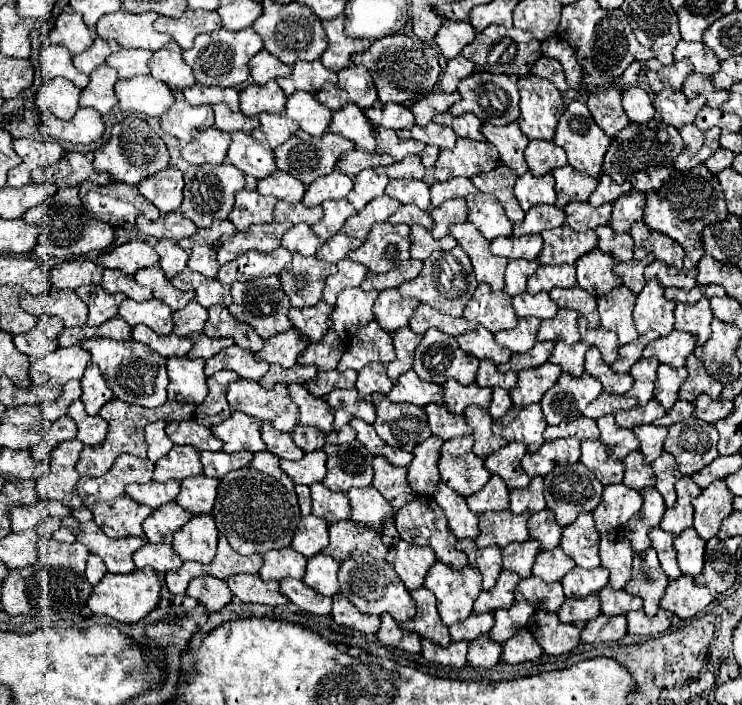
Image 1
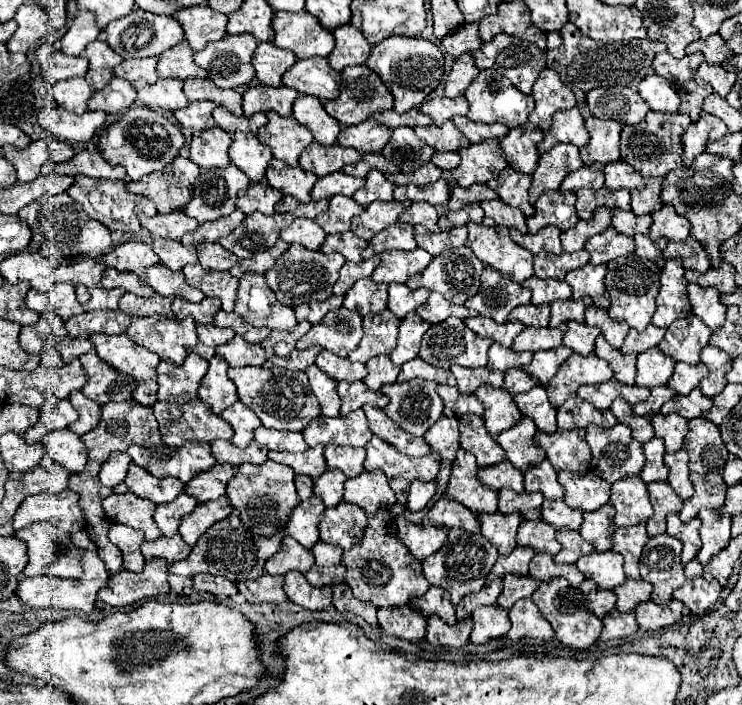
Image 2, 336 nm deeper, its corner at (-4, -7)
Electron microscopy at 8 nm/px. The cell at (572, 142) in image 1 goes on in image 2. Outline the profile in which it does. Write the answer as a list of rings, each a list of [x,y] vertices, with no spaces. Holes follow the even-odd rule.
[[[589,117],[585,121],[587,129],[589,129],[589,143],[583,145],[581,151],[581,159],[585,165],[593,165],[593,163],[613,163],[619,159],[619,133],[623,129],[621,123],[613,121],[613,119],[595,119]]]

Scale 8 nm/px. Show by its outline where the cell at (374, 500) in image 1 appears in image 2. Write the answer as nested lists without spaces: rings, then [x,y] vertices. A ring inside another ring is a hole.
[[[363,471],[361,475],[345,481],[345,501],[359,505],[367,515],[377,513],[381,507],[391,507],[397,499],[385,479],[383,471]]]

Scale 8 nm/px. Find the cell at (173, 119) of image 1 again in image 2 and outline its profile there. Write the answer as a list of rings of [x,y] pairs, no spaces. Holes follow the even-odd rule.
[[[193,101],[189,103],[189,107],[177,109],[173,115],[183,127],[191,131],[205,131],[205,129],[213,129],[215,125],[215,119],[211,115],[215,107],[217,105],[213,101]]]

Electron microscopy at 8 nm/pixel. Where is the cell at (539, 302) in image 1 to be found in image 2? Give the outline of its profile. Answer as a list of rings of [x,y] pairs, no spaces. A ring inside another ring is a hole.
[[[531,277],[521,283],[523,287],[529,287],[533,291],[533,305],[539,303],[553,303],[557,299],[569,299],[571,297],[571,287],[567,281],[557,281],[557,279],[539,279]]]

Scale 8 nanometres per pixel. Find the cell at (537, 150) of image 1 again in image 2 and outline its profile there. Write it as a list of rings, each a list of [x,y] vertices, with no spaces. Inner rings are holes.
[[[573,107],[573,109],[557,111],[551,129],[545,133],[545,139],[539,143],[539,151],[547,151],[557,143],[571,143],[583,147],[587,141],[589,141],[589,133],[585,127],[585,119],[581,117],[581,111]]]

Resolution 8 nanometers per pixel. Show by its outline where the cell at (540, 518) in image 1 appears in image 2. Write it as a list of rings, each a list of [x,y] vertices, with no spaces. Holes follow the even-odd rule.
[[[545,499],[543,501],[543,519],[555,529],[573,527],[579,529],[583,523],[583,509],[569,507],[563,499]]]

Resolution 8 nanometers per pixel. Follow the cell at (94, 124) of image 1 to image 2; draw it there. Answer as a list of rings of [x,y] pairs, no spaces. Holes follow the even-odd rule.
[[[56,106],[52,109],[41,109],[41,113],[37,115],[37,122],[45,131],[51,133],[57,139],[61,139],[61,141],[67,141],[67,143],[87,143],[87,141],[91,141],[95,131],[105,123],[105,117],[107,117],[105,111],[85,111],[83,115],[73,115],[73,113],[65,111],[63,107]]]

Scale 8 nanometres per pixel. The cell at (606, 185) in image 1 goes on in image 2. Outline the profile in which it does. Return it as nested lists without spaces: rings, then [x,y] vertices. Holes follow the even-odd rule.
[[[623,159],[605,165],[605,187],[609,189],[641,189],[645,185],[645,179],[639,171],[629,167],[629,163],[623,163]]]

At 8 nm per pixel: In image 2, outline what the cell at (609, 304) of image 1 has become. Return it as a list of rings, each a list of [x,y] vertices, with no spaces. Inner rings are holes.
[[[635,253],[617,257],[609,261],[607,265],[607,277],[605,277],[605,287],[611,297],[609,305],[609,315],[613,319],[623,319],[637,331],[643,331],[655,313],[655,297],[659,293],[659,277],[661,277],[661,267],[649,259],[641,259]]]

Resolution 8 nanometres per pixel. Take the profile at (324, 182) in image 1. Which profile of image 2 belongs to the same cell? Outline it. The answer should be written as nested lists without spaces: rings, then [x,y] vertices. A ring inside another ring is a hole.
[[[343,171],[331,173],[331,175],[325,175],[325,177],[317,179],[315,187],[311,189],[311,199],[321,201],[321,199],[331,199],[333,195],[351,197],[363,185],[365,185],[363,177],[351,177],[351,175],[345,175]]]

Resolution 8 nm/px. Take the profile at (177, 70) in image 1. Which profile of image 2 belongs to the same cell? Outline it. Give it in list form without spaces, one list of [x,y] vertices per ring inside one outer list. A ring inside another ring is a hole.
[[[181,41],[159,55],[157,73],[161,79],[189,79],[207,77],[207,71],[193,61],[193,49],[189,43]]]

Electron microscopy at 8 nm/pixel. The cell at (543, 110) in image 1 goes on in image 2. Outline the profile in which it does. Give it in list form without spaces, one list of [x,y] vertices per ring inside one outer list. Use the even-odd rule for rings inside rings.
[[[549,67],[539,73],[531,95],[535,99],[535,111],[529,115],[529,121],[543,127],[543,131],[551,127],[555,111],[575,107],[575,93],[561,81],[557,71]]]

